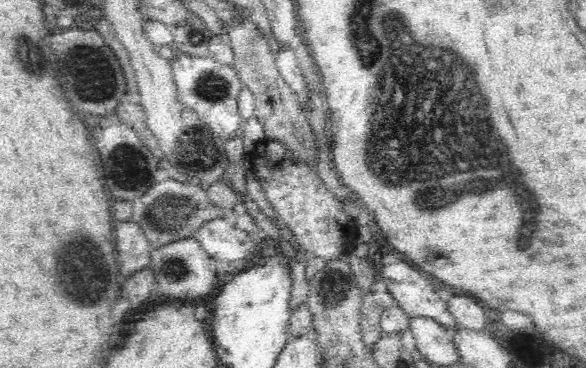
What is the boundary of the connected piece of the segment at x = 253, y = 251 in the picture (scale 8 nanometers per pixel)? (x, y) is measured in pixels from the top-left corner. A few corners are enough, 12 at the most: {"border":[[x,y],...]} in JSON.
{"border":[[233,218],[196,237],[218,285],[260,268],[266,250]]}

